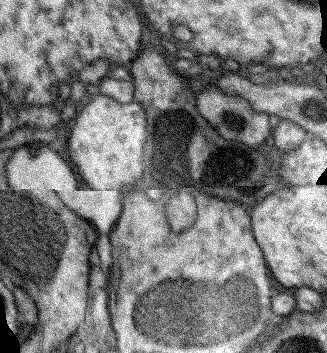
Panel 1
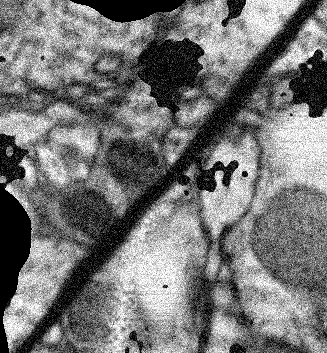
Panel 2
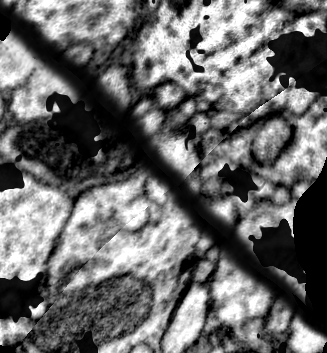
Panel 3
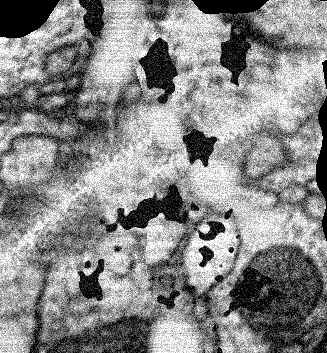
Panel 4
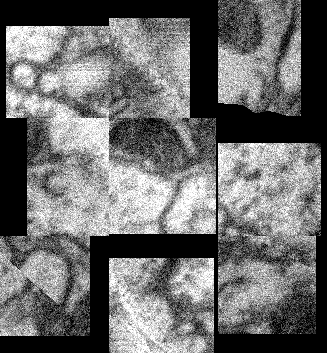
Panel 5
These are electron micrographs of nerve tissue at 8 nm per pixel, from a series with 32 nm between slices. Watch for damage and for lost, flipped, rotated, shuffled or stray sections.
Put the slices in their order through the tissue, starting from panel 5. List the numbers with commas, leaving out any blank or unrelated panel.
5, 4, 3, 2, 1

